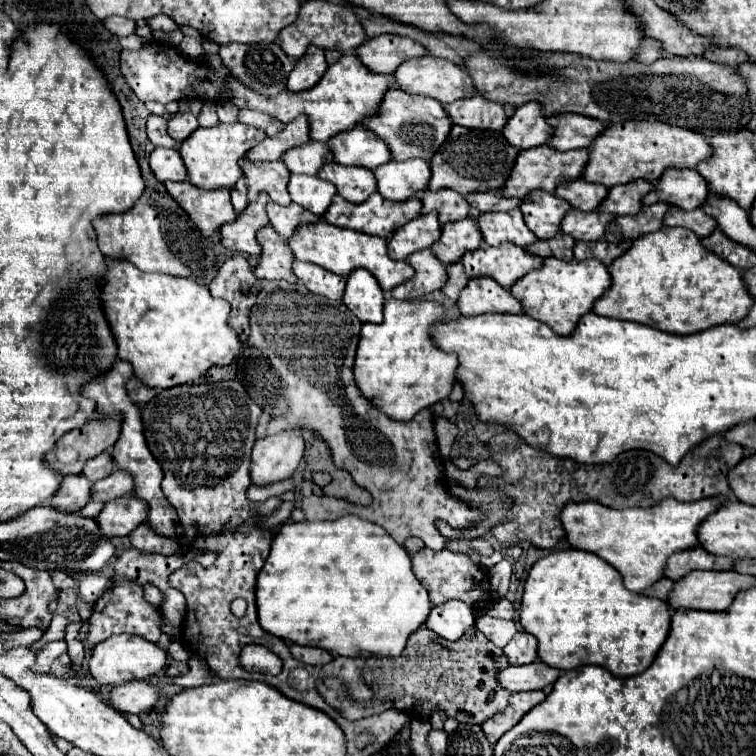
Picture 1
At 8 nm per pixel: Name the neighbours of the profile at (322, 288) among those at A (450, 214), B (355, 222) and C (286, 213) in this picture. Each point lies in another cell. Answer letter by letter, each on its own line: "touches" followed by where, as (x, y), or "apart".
A: apart
B: apart
C: apart

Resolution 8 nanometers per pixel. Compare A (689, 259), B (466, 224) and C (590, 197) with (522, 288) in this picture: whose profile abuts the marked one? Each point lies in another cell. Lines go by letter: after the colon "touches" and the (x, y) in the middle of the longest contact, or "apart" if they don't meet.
A: touches (603, 292)
B: apart
C: apart

